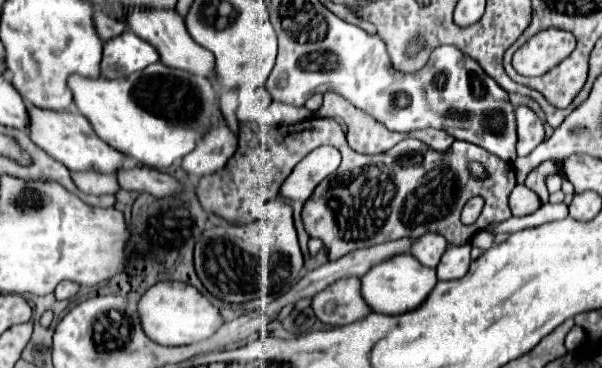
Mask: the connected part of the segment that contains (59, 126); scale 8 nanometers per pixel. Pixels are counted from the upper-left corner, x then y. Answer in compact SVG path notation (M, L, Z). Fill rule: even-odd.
M28 108L30 112L30 128L28 136L38 144L46 154L50 154L54 160L66 164L70 170L96 170L102 174L114 174L116 170L122 168L122 154L108 146L104 140L100 140L90 126L90 122L78 114L78 112L50 112L44 108Z

